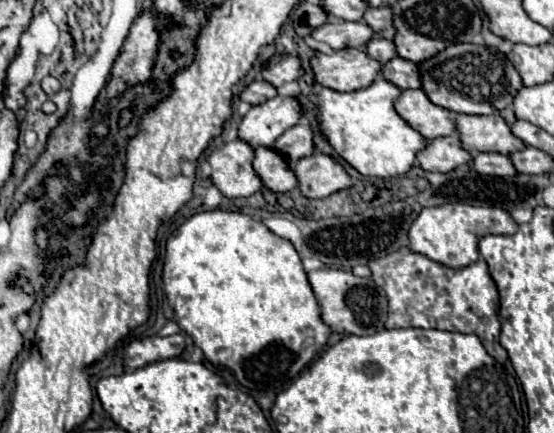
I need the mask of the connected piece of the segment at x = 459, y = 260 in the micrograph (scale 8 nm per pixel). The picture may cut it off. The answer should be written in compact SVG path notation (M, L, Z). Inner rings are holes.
M462 201L444 203L436 207L426 207L410 225L410 251L426 255L428 259L446 265L450 269L464 269L470 263L478 261L478 241L484 235L512 235L518 231L518 225L508 211L498 207L474 207Z

